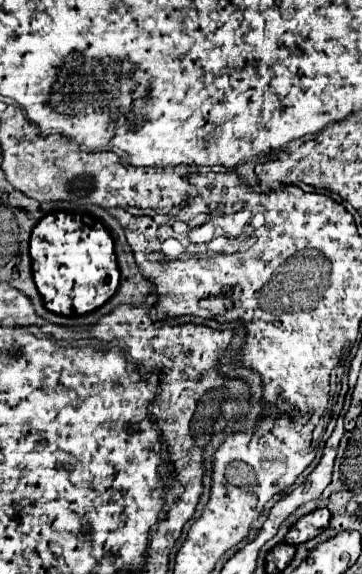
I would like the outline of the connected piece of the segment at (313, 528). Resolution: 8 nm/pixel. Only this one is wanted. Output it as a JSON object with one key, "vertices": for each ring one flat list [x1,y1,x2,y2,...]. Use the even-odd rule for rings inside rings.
{"vertices":[[320,508,320,510,314,510,310,514,306,514,304,518,300,518,292,528,290,532,286,534,286,542,288,544,302,544,302,542,308,542,312,540,316,534,320,534,322,530,326,530,330,526,330,512,326,508]]}

